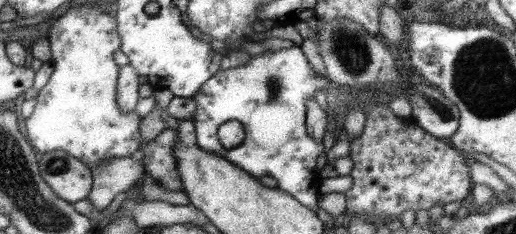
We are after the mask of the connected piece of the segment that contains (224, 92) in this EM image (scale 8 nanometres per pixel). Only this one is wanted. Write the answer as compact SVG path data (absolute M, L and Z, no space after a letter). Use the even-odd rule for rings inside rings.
M298 46L264 52L252 57L244 65L232 69L219 69L191 98L195 103L195 110L190 120L196 126L196 144L202 151L226 158L226 161L256 179L272 177L276 181L275 189L290 194L296 201L316 213L319 209L318 191L312 185L312 181L314 181L316 159L320 157L320 145L306 130L305 103L306 100L313 99L314 93L323 90L327 93L328 89L326 79L322 79L320 74L316 75L310 69ZM232 119L242 124L245 136L240 145L226 149L218 142L216 129L224 121L232 121Z

